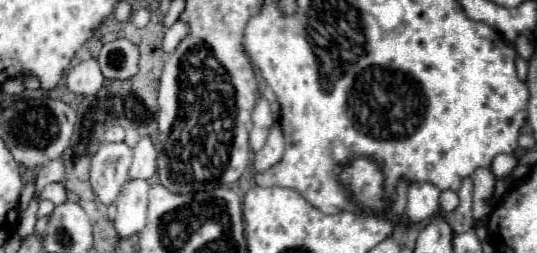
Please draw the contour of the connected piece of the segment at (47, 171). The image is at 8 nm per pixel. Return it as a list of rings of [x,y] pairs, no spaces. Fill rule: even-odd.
[[[54,159],[48,165],[40,167],[38,169],[38,177],[36,177],[36,193],[34,193],[34,197],[36,199],[40,197],[44,185],[54,183],[54,181],[60,181],[60,179],[62,179],[62,159]]]

